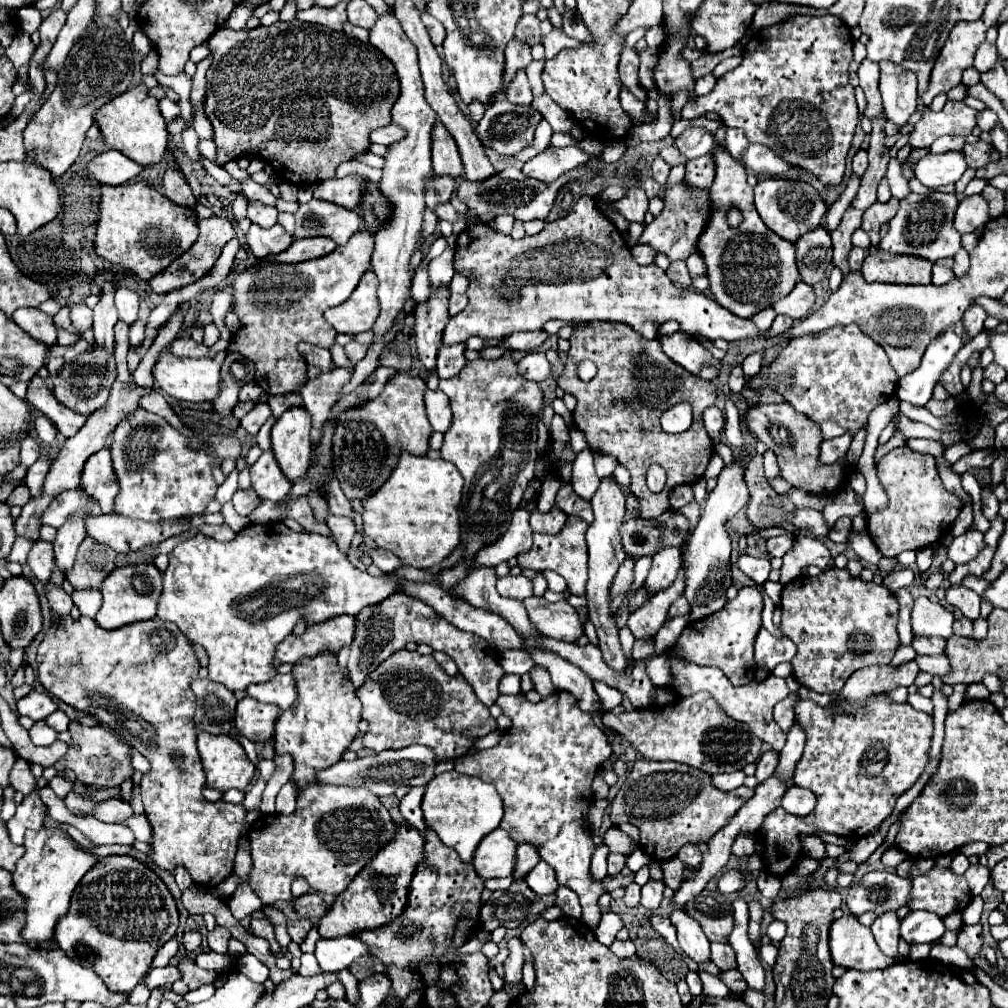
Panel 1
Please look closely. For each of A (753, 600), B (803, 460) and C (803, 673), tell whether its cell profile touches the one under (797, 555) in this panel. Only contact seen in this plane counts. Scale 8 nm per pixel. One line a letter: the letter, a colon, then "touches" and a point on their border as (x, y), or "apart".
A: apart
B: apart
C: touches (792, 579)

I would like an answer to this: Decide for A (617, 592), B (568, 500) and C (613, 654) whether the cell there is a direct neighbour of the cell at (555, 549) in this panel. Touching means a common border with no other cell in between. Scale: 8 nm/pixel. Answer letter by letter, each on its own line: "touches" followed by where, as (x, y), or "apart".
A: apart
B: touches (579, 517)
C: touches (587, 558)

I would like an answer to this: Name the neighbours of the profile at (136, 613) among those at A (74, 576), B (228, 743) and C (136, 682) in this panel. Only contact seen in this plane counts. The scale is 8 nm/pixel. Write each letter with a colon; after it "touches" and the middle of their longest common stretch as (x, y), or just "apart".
A: touches (106, 578)
B: apart
C: touches (121, 626)

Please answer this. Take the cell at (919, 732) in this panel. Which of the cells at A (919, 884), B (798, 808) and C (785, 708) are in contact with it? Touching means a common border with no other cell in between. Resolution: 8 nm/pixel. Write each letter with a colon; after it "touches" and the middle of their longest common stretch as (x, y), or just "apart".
A: apart
B: touches (805, 789)
C: touches (794, 709)

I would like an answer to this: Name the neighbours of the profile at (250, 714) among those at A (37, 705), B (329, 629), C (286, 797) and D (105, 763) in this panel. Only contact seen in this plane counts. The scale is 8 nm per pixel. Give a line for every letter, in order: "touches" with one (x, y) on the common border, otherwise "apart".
A: apart
B: apart
C: apart
D: apart

